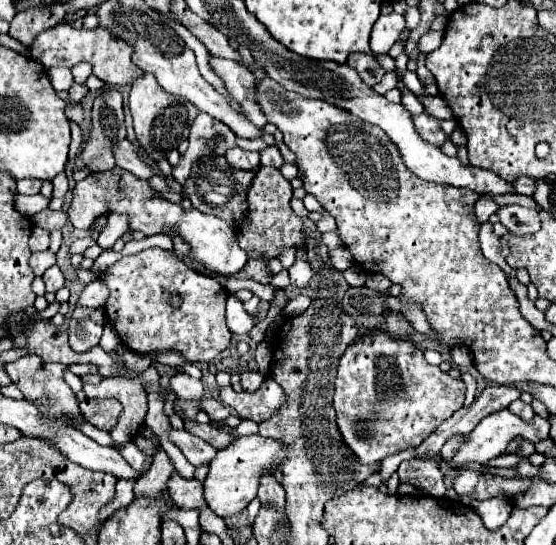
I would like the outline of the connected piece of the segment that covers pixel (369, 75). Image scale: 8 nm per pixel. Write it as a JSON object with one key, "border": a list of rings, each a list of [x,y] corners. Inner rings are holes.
{"border":[[[363,53],[349,55],[347,65],[355,67],[355,71],[359,71],[359,77],[363,79],[363,83],[367,83],[369,87],[373,87],[375,83],[379,83],[383,79],[383,75],[385,75],[385,71],[377,63],[377,59],[371,57],[371,55],[363,55]]]}

